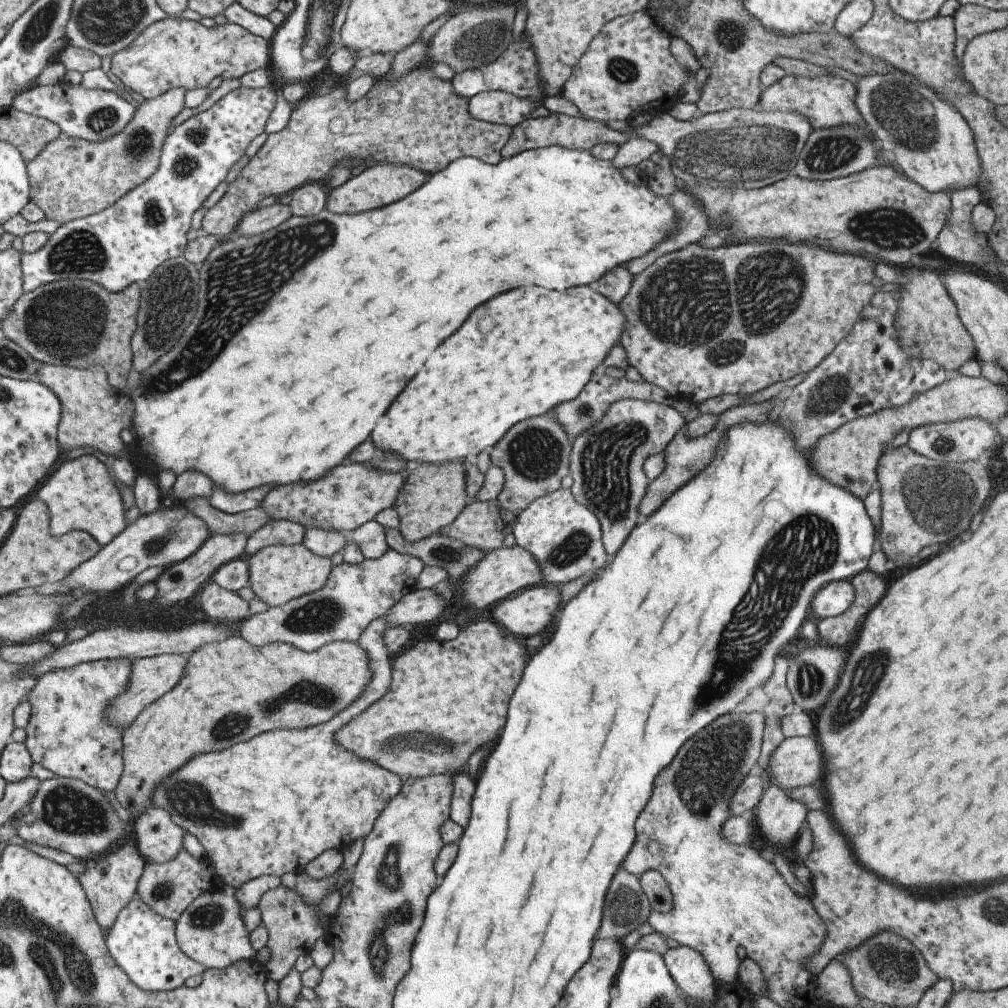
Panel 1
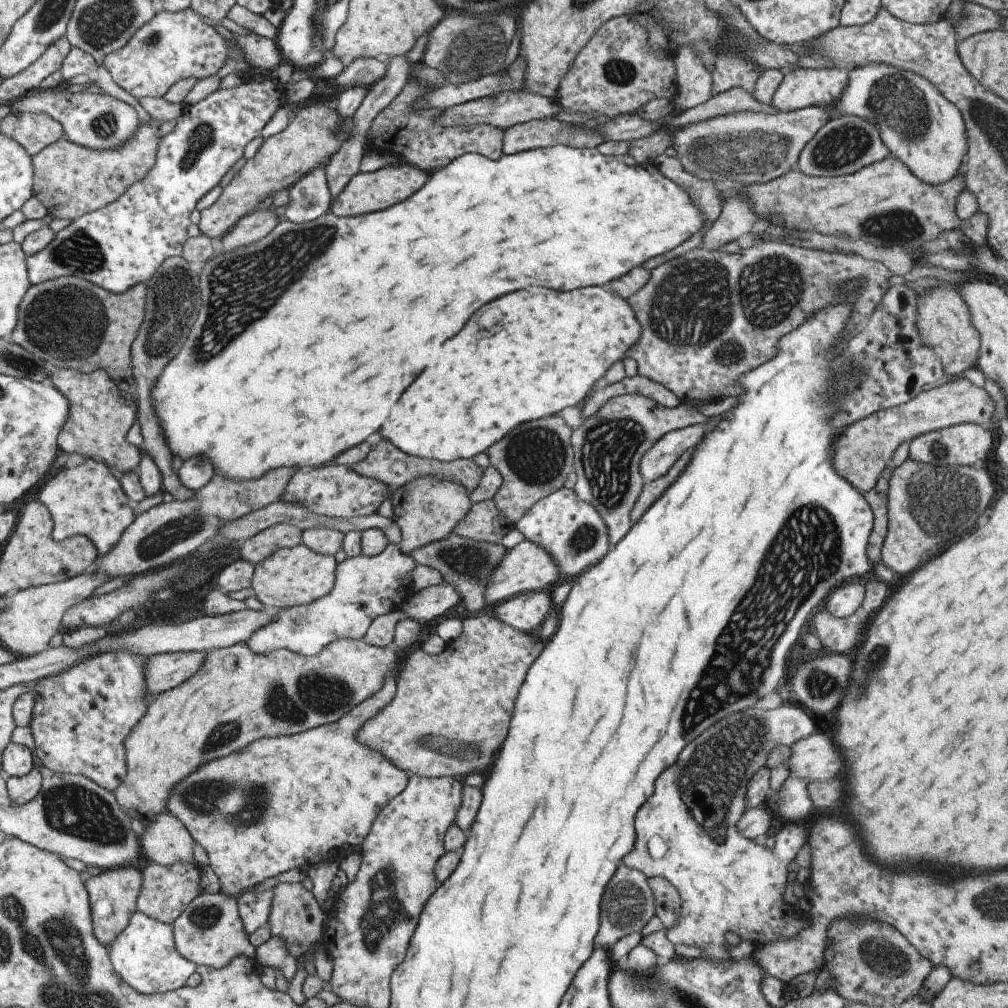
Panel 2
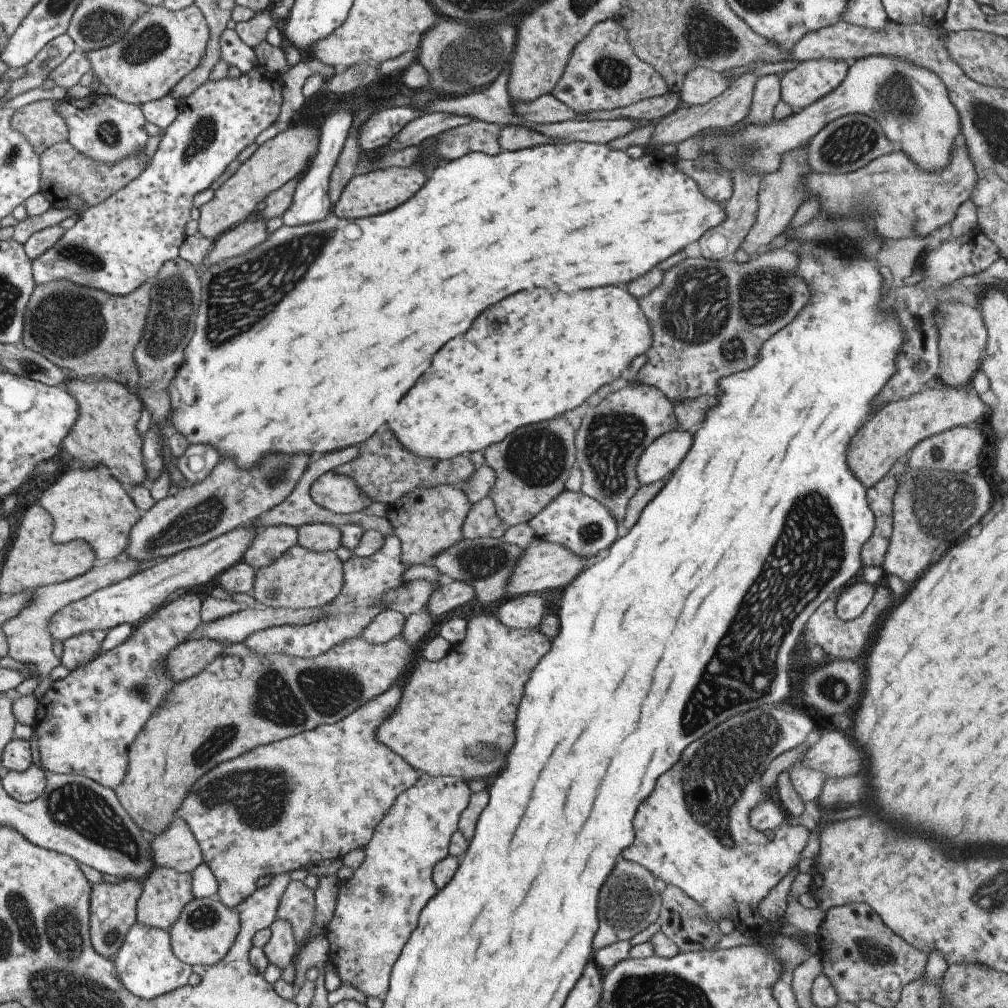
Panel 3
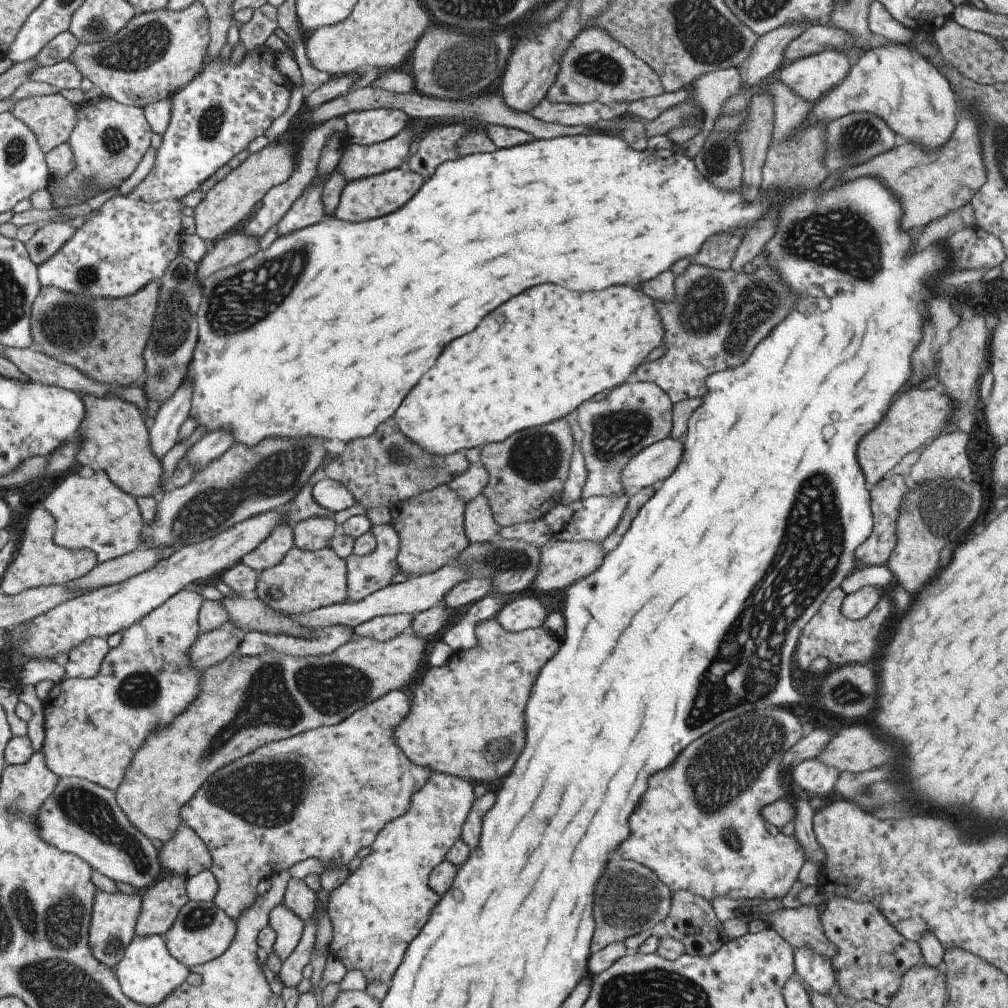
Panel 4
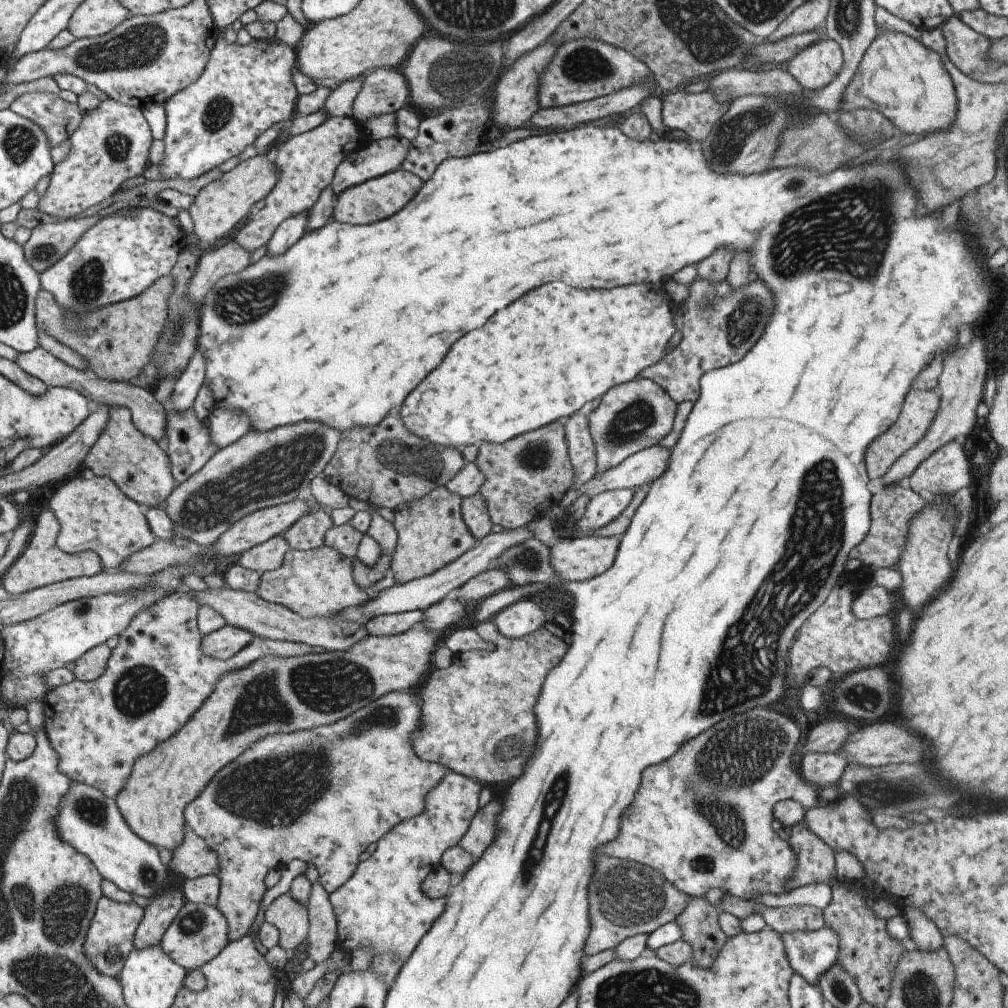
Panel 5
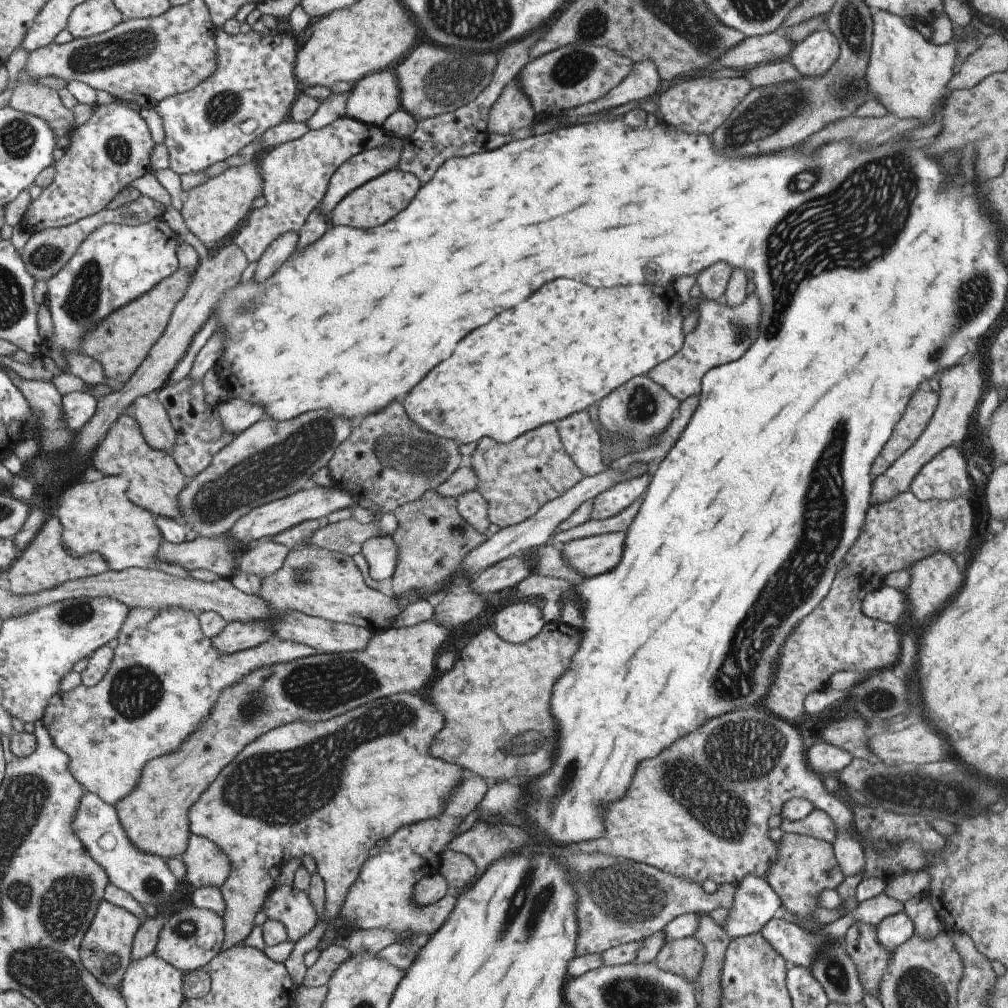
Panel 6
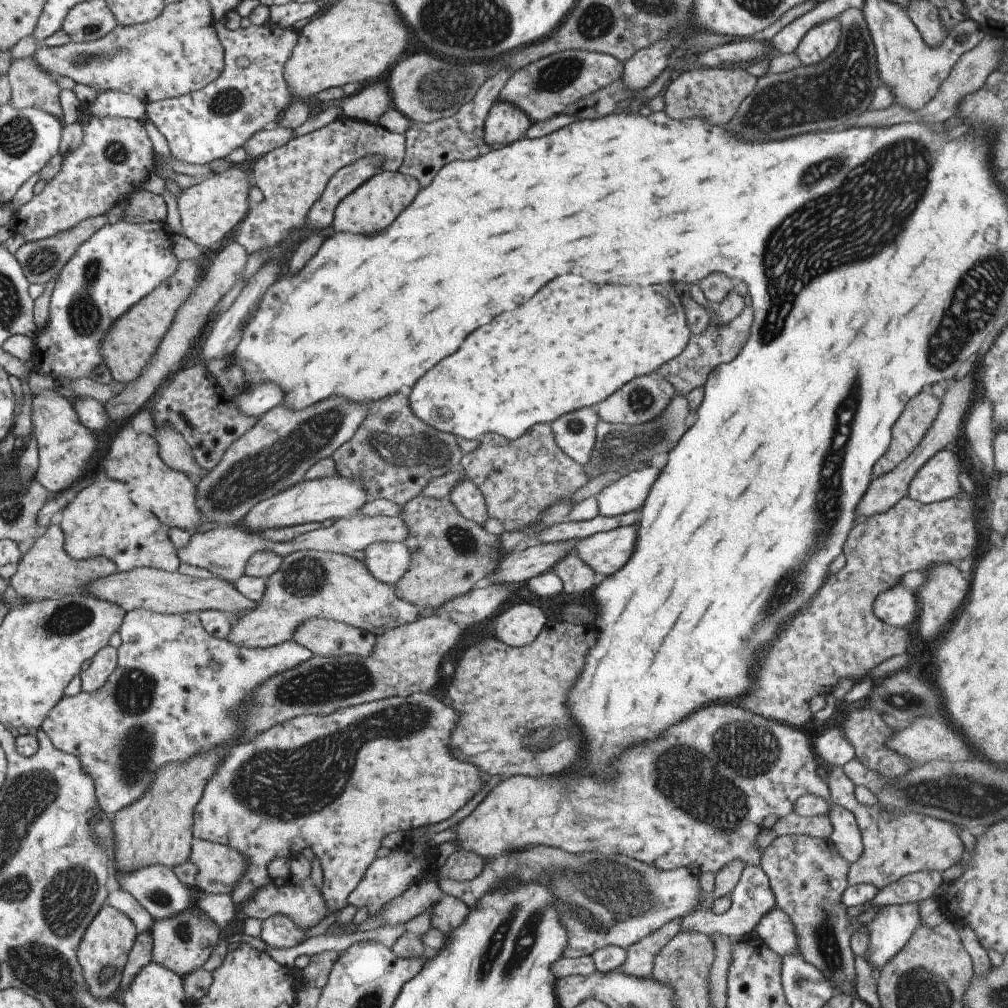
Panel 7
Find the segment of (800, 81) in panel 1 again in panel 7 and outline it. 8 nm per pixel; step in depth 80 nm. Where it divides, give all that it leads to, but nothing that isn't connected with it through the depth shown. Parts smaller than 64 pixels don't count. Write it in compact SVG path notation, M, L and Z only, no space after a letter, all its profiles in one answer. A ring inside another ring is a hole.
M833 19L810 28L793 52L803 67L812 67L835 50L840 30L838 22Z

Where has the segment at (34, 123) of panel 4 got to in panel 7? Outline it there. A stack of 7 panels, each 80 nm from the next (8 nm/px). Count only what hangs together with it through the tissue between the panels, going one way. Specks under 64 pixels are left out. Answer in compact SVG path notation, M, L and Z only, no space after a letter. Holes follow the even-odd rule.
M33 56L17 59L8 66L10 100L16 109L36 108L62 120L57 87L54 78L37 68Z

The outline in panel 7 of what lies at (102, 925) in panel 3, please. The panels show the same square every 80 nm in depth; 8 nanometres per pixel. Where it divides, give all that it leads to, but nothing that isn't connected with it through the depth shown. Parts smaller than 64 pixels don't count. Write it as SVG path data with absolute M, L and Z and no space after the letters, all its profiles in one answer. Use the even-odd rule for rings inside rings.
M109 905L100 906L76 948L76 961L81 967L88 991L94 997L113 996L120 987L122 970L137 933L132 920L125 913Z

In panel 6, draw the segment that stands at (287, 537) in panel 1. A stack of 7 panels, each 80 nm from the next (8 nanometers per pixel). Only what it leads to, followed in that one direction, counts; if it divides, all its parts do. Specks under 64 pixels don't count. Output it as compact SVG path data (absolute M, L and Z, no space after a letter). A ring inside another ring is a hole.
M273 539L259 540L243 551L237 570L265 578L281 568L288 551L287 547L273 542Z

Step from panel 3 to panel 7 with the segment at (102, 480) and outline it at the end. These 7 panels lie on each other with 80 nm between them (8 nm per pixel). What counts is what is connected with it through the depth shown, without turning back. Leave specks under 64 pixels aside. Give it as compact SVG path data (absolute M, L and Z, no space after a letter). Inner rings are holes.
M94 480L85 485L61 509L58 525L62 530L65 552L73 560L104 556L113 562L119 572L153 567L172 573L180 564L166 529L158 518L137 508L129 496L129 487L118 480Z

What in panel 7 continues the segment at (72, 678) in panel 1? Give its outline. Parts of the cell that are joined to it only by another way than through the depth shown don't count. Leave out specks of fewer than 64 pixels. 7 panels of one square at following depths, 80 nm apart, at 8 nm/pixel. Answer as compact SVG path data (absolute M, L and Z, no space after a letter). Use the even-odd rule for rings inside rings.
M133 609L124 613L120 627L118 628L121 643L116 648L116 663L112 673L105 680L103 686L93 692L79 691L74 696L61 697L57 701L48 715L42 720L39 728L49 737L51 744L64 753L69 753L79 760L81 770L92 780L94 795L100 809L113 820L114 814L129 803L137 800L142 792L152 781L153 771L164 764L178 763L196 755L197 751L208 751L221 743L234 741L240 730L244 727L238 716L243 713L242 708L245 703L250 703L250 698L254 695L254 690L271 675L283 672L299 663L309 660L313 656L312 652L296 643L295 641L283 641L282 643L260 649L238 647L228 643L225 639L215 638L208 632L204 632L201 626L198 613L177 613L165 614L156 613L147 609Z

